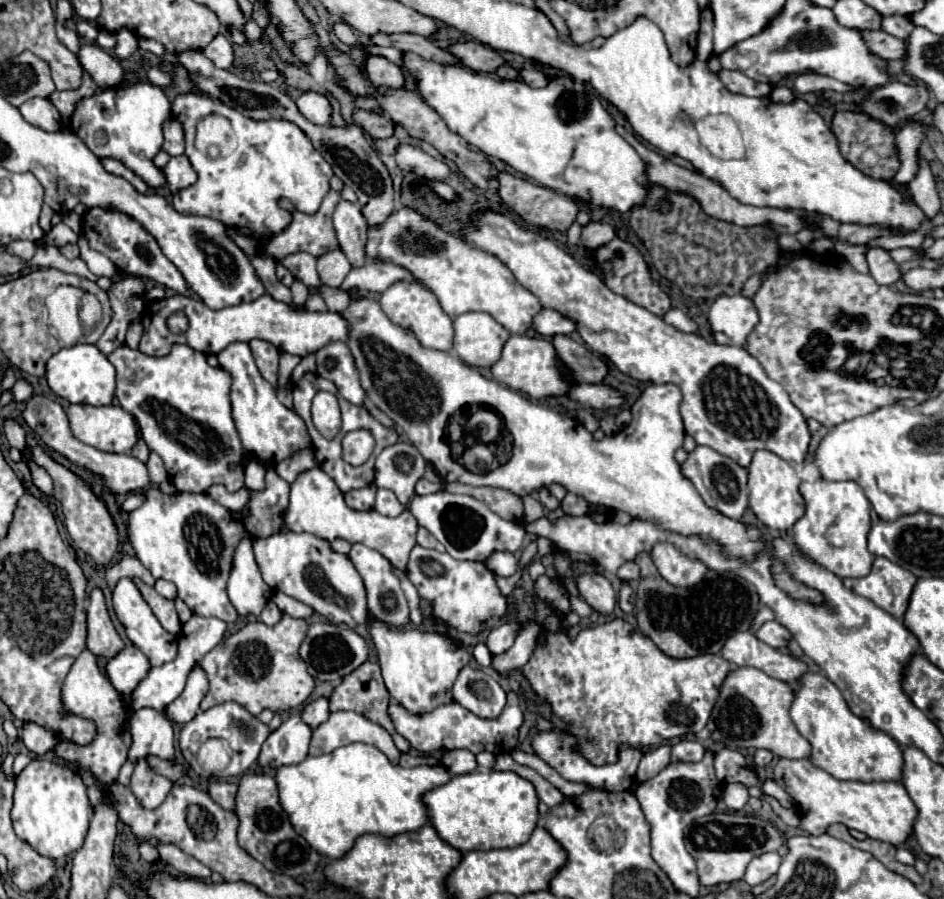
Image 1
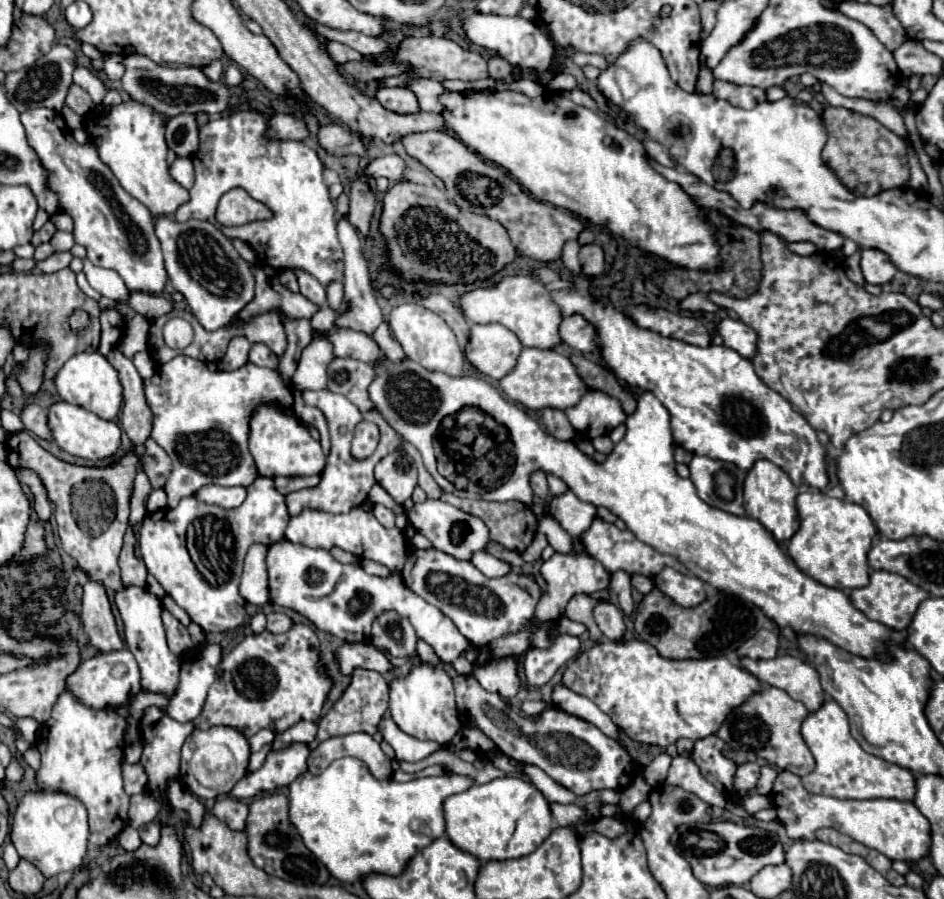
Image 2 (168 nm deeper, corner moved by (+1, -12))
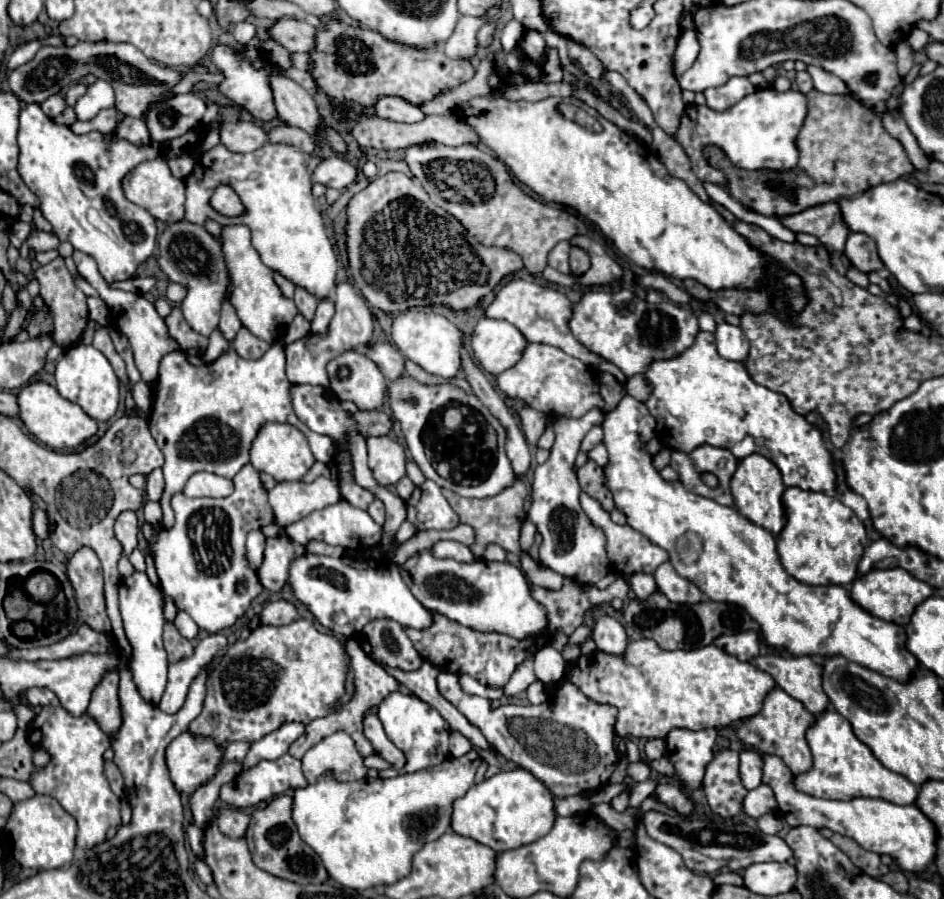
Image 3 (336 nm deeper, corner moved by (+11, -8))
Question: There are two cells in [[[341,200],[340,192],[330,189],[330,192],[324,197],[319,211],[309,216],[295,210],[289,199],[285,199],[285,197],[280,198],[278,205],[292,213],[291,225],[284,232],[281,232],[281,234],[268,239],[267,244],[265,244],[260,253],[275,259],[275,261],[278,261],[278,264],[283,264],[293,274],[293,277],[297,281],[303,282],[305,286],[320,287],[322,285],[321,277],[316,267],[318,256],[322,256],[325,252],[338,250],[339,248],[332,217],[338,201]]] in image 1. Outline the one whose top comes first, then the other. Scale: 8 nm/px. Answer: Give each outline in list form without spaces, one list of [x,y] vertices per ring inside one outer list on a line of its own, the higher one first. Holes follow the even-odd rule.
[[[330,189],[330,192],[324,197],[319,211],[309,216],[295,210],[289,199],[285,199],[285,197],[280,198],[280,200],[278,200],[278,205],[284,210],[292,213],[293,218],[291,225],[289,225],[284,232],[281,232],[281,234],[268,239],[267,244],[265,244],[265,247],[260,251],[260,253],[275,259],[275,261],[280,261],[296,252],[308,252],[308,254],[318,257],[325,254],[325,252],[338,250],[339,244],[337,243],[335,230],[333,228],[332,217],[338,201],[341,200],[340,192]]]
[[[296,252],[278,261],[293,274],[297,281],[303,282],[308,287],[320,287],[321,277],[317,272],[318,257],[308,254],[308,252]]]

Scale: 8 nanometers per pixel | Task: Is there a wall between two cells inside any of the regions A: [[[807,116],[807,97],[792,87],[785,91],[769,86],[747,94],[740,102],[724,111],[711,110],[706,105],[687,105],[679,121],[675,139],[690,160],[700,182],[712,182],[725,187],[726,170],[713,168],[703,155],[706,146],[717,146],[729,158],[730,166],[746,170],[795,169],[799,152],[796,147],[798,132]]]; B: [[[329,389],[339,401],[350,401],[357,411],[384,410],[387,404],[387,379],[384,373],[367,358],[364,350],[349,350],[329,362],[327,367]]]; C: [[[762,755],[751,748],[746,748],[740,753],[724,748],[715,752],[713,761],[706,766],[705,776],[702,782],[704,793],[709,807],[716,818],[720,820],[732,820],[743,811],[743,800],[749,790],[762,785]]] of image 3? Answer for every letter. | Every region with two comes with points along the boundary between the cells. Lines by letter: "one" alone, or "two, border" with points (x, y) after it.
A: one
B: one
C: two, border (739, 753), (739, 779), (748, 791)

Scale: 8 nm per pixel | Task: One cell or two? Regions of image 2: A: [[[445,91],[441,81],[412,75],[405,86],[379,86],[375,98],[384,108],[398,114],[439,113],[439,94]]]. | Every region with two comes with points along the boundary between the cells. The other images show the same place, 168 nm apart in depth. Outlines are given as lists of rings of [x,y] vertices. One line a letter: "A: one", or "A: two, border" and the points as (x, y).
A: two, border (404, 86), (415, 96), (417, 105), (421, 110)

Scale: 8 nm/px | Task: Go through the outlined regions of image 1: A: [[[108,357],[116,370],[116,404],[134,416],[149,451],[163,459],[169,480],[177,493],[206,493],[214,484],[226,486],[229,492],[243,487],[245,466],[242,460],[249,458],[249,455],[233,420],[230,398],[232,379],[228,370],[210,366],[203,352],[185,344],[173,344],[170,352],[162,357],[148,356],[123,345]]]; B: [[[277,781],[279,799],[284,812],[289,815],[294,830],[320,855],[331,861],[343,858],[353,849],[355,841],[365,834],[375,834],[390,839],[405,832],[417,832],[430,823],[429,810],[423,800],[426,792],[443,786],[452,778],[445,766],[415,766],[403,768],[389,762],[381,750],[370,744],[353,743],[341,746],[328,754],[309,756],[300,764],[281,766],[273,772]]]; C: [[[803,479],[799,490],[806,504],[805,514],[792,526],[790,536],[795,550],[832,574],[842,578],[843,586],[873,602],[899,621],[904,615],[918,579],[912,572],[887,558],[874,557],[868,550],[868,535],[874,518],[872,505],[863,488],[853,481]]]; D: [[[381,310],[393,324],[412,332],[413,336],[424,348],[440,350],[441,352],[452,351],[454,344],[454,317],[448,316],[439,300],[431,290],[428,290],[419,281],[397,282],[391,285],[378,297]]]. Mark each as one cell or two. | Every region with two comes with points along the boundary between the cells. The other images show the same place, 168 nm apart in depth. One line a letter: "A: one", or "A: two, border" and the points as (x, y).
A: one
B: one
C: two, border (874, 557), (868, 573), (861, 577), (844, 577), (842, 579)
D: one

